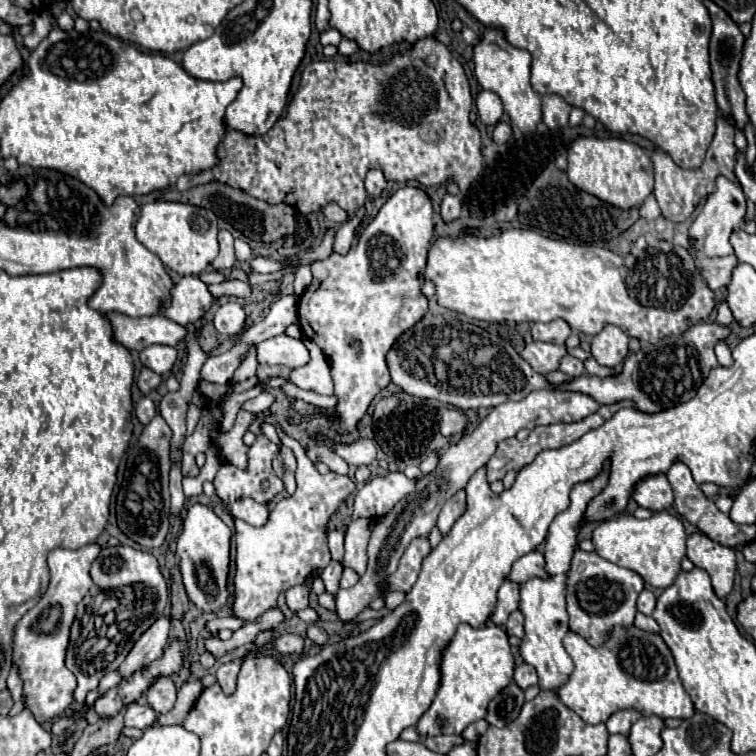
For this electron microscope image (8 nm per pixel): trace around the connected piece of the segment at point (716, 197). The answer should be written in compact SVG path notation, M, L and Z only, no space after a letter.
M717 176L715 180L715 192L707 196L699 216L695 218L693 226L689 228L689 236L695 236L697 244L695 250L703 252L707 256L727 256L733 254L733 246L729 244L729 236L731 232L743 224L745 220L745 212L747 212L747 202L743 196L743 190L737 182L725 178L725 176Z

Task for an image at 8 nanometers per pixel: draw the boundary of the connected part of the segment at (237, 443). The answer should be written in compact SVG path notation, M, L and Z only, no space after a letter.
M239 410L231 432L221 434L219 430L211 430L211 440L219 446L221 462L229 462L239 468L247 466L247 446L243 444L243 434L247 432L251 422L253 422L253 414Z

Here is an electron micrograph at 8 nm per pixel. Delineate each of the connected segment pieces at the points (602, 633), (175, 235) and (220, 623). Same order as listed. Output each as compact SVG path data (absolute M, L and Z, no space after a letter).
M575 550L565 586L567 586L565 598L569 612L569 630L583 636L595 648L599 648L601 644L605 644L605 640L609 640L613 628L633 626L637 614L637 596L645 588L645 582L637 572L621 568L601 558L597 552Z
M165 200L143 204L141 216L135 224L137 240L143 246L147 246L153 254L157 254L169 270L181 276L185 274L197 276L209 268L209 264L219 252L217 232L219 232L217 216L211 210L181 202L165 202Z
M215 616L207 622L207 630L209 632L215 632L215 630L223 630L223 628L229 628L229 630L235 630L235 622L241 622L243 618L237 618L237 616Z

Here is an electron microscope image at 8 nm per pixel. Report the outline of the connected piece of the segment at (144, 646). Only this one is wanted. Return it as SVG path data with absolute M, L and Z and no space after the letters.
M161 616L141 634L141 638L135 642L125 662L119 666L119 672L123 678L133 674L137 668L161 658L169 638L169 626L171 626L171 616Z

